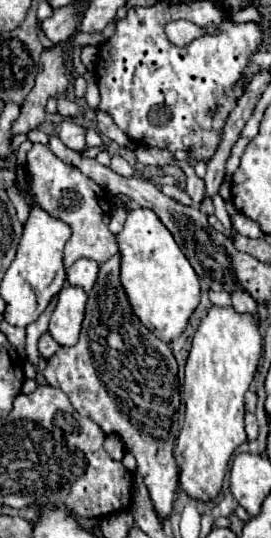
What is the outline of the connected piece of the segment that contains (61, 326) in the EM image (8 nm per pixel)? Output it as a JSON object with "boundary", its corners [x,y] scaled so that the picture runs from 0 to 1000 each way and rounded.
{"boundary":[[[240,530],[232,541],[218,541],[218,559],[210,571],[196,574],[188,600],[181,600],[181,623],[218,641],[284,638],[306,586],[314,586],[314,563],[321,563],[321,548],[292,533]]]}

